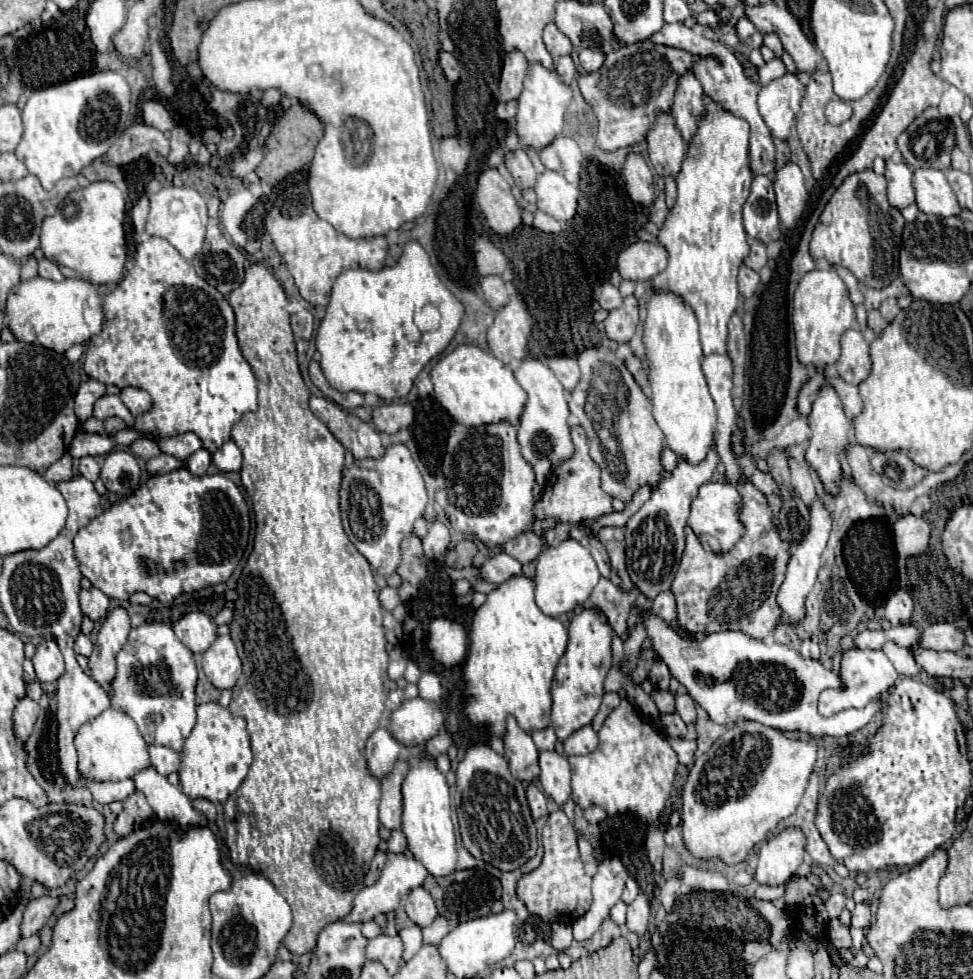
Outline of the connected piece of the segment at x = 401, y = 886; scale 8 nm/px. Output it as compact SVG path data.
M387 855L387 863L381 871L381 877L377 883L373 883L371 887L363 887L359 893L357 893L357 899L355 899L355 907L353 911L343 919L347 923L353 923L353 921L371 921L377 913L389 913L393 909L399 907L401 899L405 895L409 895L411 889L415 887L421 887L425 881L425 867L421 863L417 863L413 857L405 857L405 855Z

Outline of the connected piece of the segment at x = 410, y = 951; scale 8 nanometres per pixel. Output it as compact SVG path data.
M411 925L411 927L405 927L399 931L401 939L403 939L403 945L405 945L405 953L403 953L403 959L409 961L423 945L423 939L421 939L421 929L417 925Z

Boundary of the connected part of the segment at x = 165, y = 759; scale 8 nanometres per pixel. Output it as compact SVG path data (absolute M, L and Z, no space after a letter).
M149 745L149 757L151 757L151 765L161 775L169 775L173 771L179 771L181 767L181 753L173 751L171 747Z

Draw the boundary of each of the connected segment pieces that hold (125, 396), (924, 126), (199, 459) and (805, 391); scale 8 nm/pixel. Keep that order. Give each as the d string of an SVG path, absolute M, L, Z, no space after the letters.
M125 387L121 389L121 401L127 405L127 409L133 415L141 415L151 407L151 397L147 391L137 387Z
M929 107L897 137L897 147L911 167L917 165L947 171L951 167L951 151L955 147L955 125L951 119L943 117L935 107Z
M201 449L201 451L195 451L187 461L185 461L189 473L193 477L203 477L207 473L207 467L211 465L211 455L207 449Z
M813 371L813 375L801 387L801 391L797 395L797 411L799 411L801 417L809 415L811 405L813 405L815 397L817 397L817 387L821 387L821 379L825 379L825 375L821 371Z

